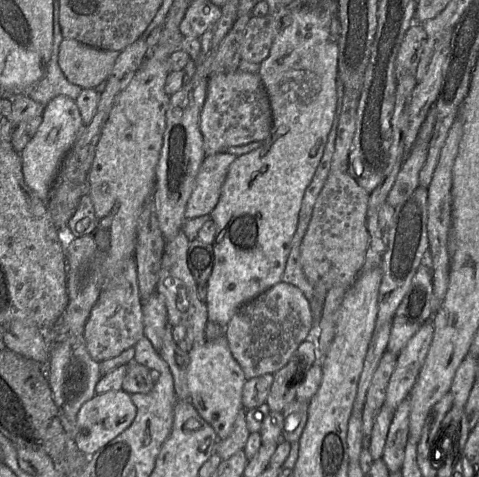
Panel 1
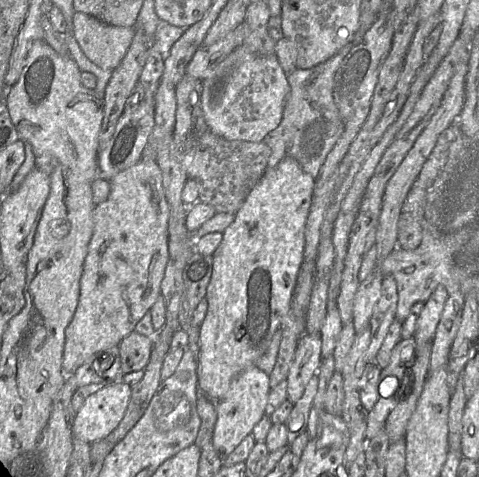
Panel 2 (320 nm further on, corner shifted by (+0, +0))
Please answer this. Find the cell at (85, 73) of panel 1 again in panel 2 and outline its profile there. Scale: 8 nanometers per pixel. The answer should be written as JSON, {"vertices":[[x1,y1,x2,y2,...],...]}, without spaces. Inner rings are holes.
{"vertices":[[76,11,73,36,85,55,103,69,114,71,126,55,135,27,115,26]]}

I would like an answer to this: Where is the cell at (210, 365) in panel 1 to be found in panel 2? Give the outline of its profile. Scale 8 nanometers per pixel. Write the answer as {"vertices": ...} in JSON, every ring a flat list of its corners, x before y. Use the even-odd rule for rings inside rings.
{"vertices":[[249,367,234,377,227,393,217,404,217,420,212,442,221,460,252,433,254,426,265,414,269,392,269,376,257,367]]}

